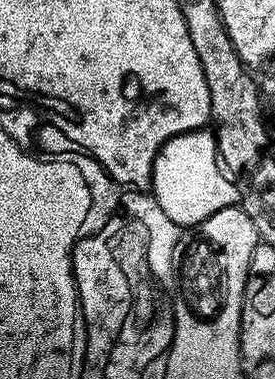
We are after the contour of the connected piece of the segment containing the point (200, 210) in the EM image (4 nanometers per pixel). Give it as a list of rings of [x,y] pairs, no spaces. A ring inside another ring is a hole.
[[[206,119],[204,124],[195,130],[181,131],[167,135],[152,152],[153,158],[166,158],[168,176],[190,176],[190,182],[184,188],[173,192],[179,200],[173,204],[173,219],[181,227],[204,226],[204,220],[224,208],[238,206],[242,201],[242,191],[232,178],[224,176],[218,161],[218,125]]]

